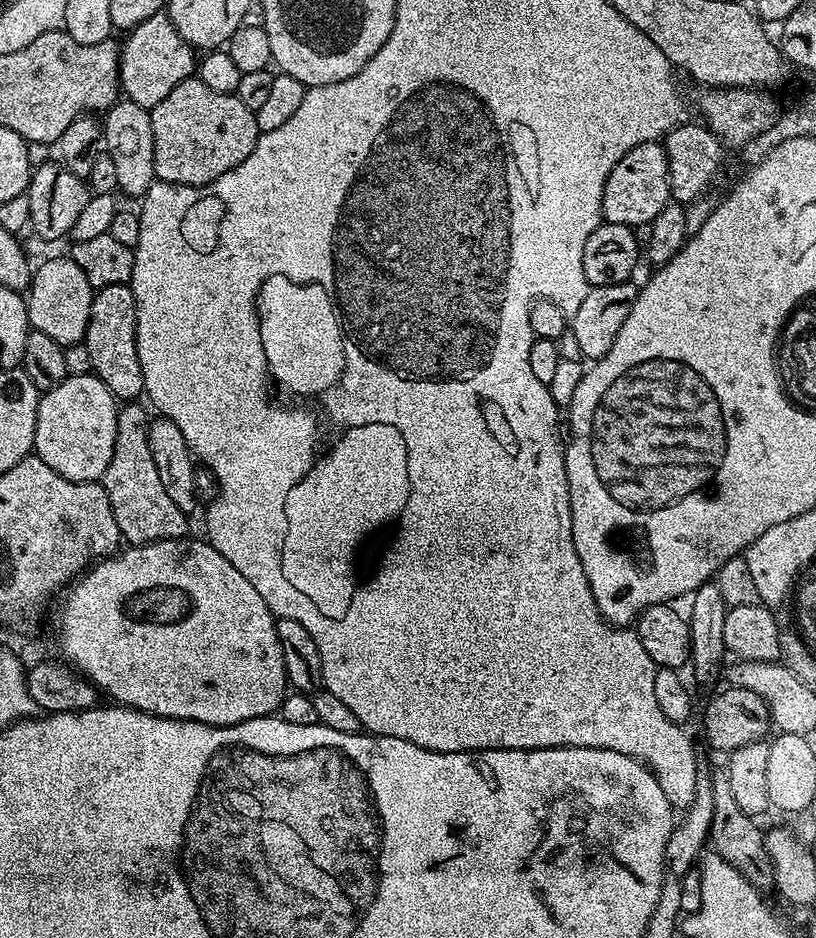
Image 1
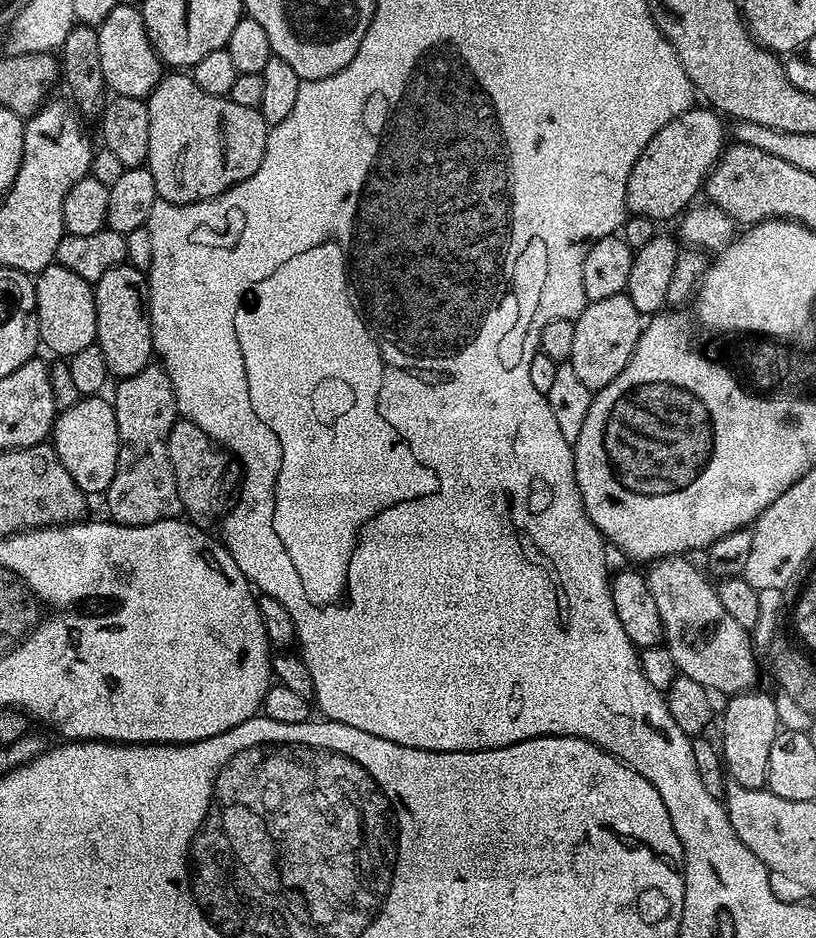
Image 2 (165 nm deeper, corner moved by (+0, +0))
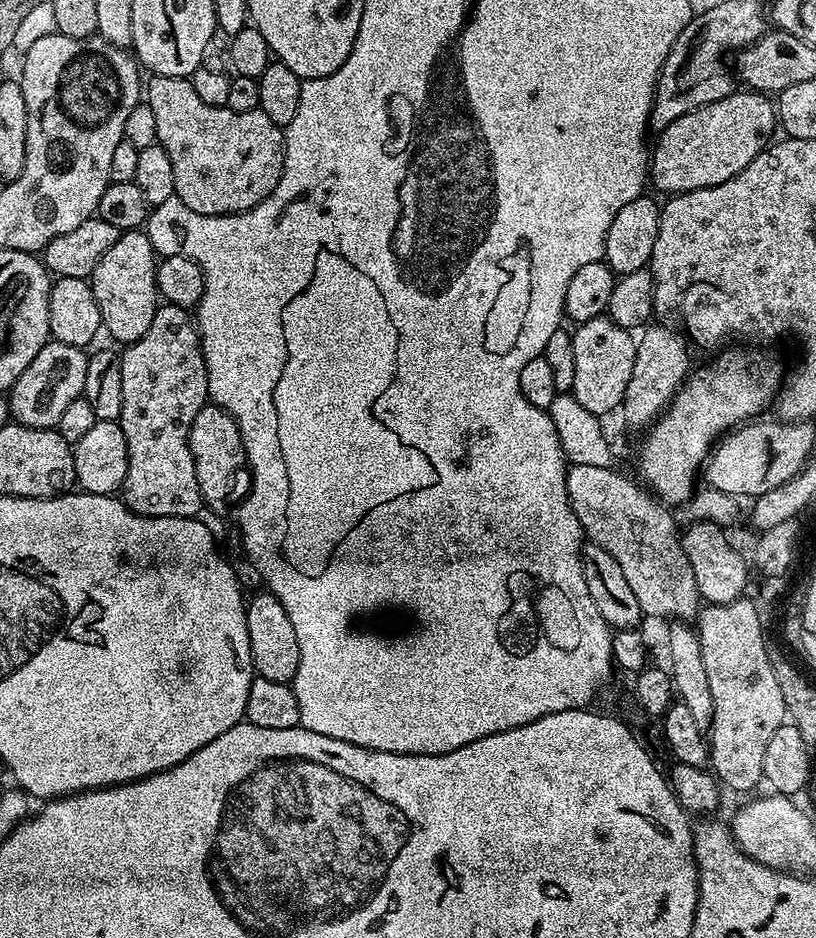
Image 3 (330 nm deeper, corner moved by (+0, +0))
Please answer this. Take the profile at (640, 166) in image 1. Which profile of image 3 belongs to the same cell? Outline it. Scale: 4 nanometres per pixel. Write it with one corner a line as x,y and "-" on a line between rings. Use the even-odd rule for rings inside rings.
737,90
718,102
703,104
690,114
682,114
670,126
659,129
656,148
650,152
650,184
663,194
702,190
706,186
718,186
739,172
744,172
750,162
763,148
767,148
773,139
772,131
777,131
778,117
773,101
765,93
755,90

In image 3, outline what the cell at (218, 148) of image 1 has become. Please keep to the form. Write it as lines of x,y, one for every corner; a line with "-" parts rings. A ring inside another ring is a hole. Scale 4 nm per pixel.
153,75
151,79
152,81
149,84
147,81
146,84
146,103
150,106
150,110
154,110
154,123
158,125
156,143
164,147
166,154
170,154
170,166
174,170
175,199
182,201
186,206
190,206
190,210
194,210
198,214
225,216
226,214
250,210
254,206
258,206
258,202
262,202
262,198
269,196
274,190
274,186
278,186
278,178
282,178
282,166
284,165
283,128
279,128
277,124
270,122
270,118
266,118
266,114
261,112
259,108
246,110
246,114
238,114
226,106
210,106
208,103
202,102
202,98
198,98
198,93
194,91
191,79
182,76
158,75

